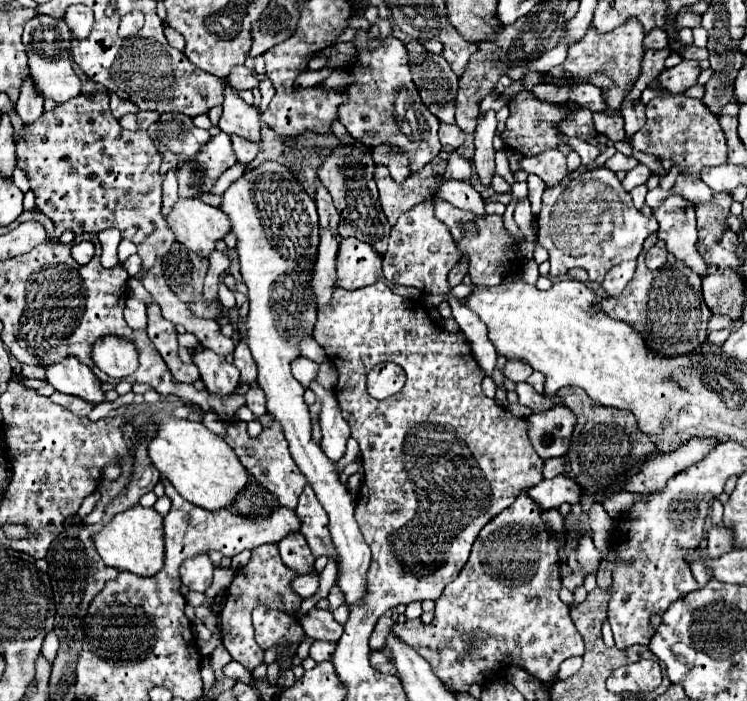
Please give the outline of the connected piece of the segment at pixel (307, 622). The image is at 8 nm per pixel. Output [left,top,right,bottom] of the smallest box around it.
[299,609,343,641]

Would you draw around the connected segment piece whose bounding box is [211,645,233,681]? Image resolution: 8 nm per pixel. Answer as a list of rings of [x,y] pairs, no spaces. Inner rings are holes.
[[[223,645],[218,646],[213,651],[211,657],[215,678],[217,681],[222,681],[225,678],[225,675],[222,672],[222,668],[233,659]]]

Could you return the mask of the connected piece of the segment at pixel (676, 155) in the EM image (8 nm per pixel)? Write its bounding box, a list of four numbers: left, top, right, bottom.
[633,93,727,179]

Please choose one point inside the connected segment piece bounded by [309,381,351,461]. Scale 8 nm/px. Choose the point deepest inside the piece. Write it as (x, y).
(335, 430)

